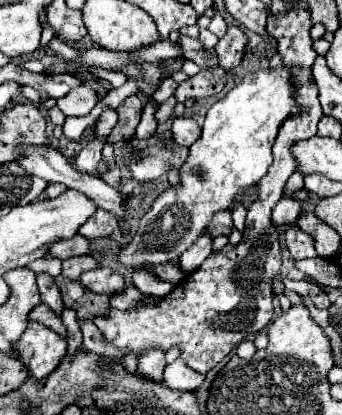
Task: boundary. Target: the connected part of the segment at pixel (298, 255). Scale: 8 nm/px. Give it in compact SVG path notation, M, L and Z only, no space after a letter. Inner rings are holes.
M292 225L288 227L284 233L286 239L286 247L290 251L290 255L294 259L306 259L306 257L318 257L316 255L316 247L314 247L314 237L306 231L302 231L300 227Z

